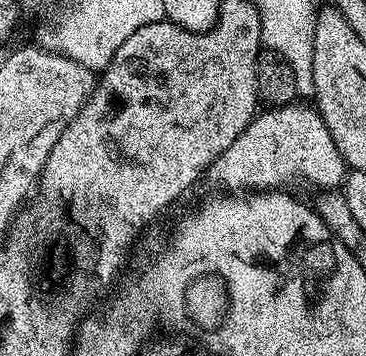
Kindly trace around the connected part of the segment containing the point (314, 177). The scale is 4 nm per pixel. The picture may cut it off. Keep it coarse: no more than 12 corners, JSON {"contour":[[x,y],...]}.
{"contour":[[317,106],[255,114],[216,157],[226,193],[341,188]]}

